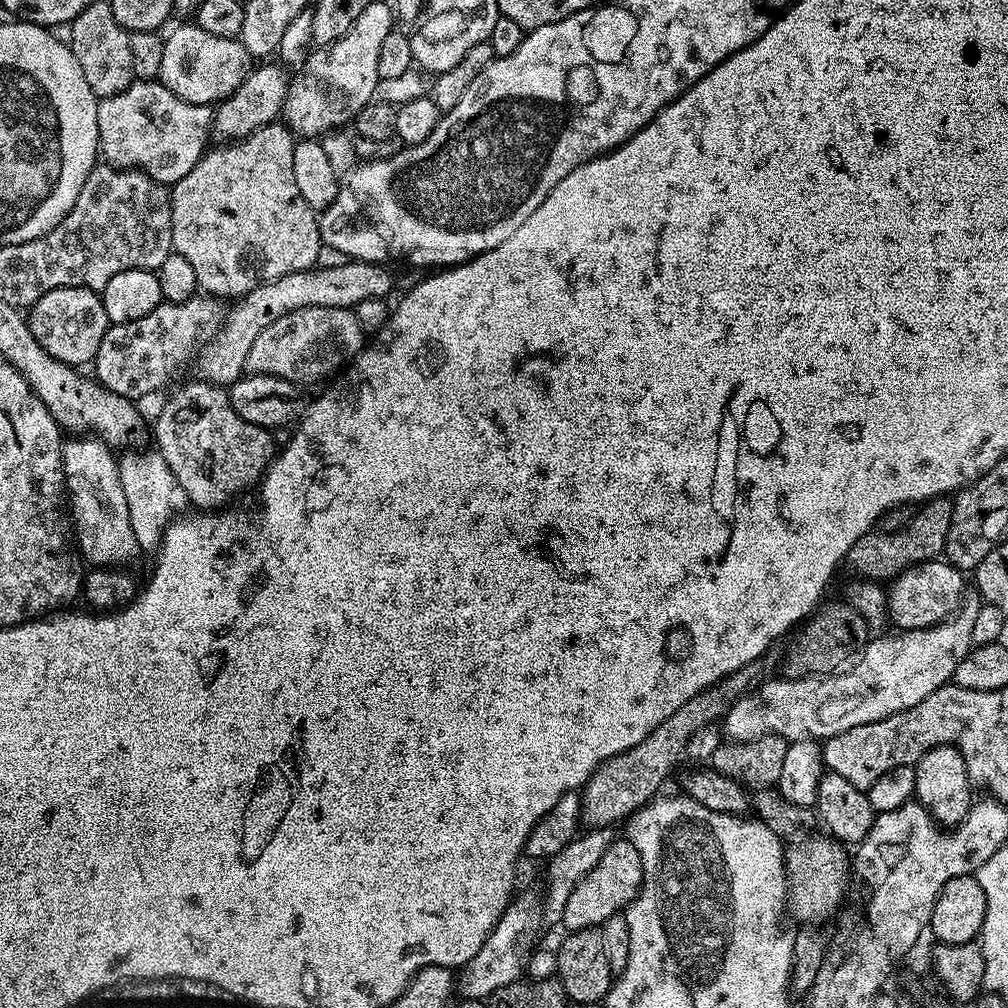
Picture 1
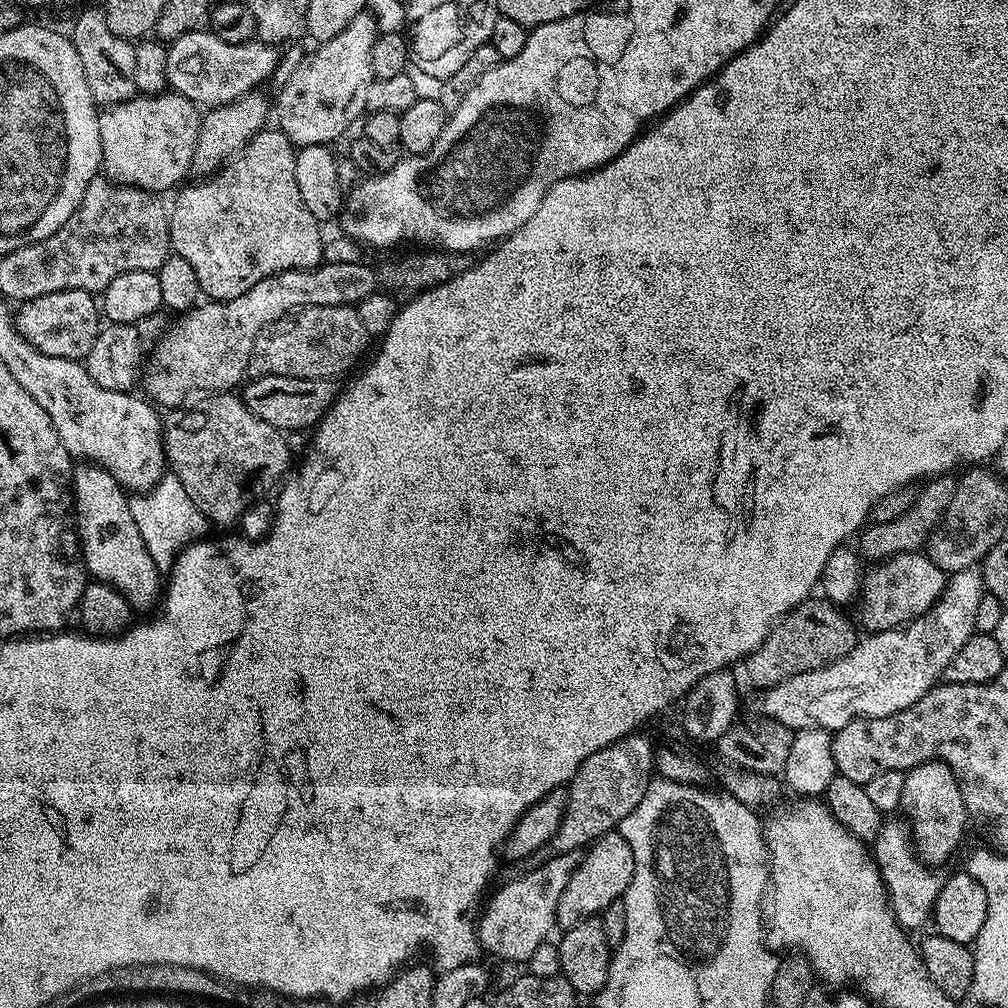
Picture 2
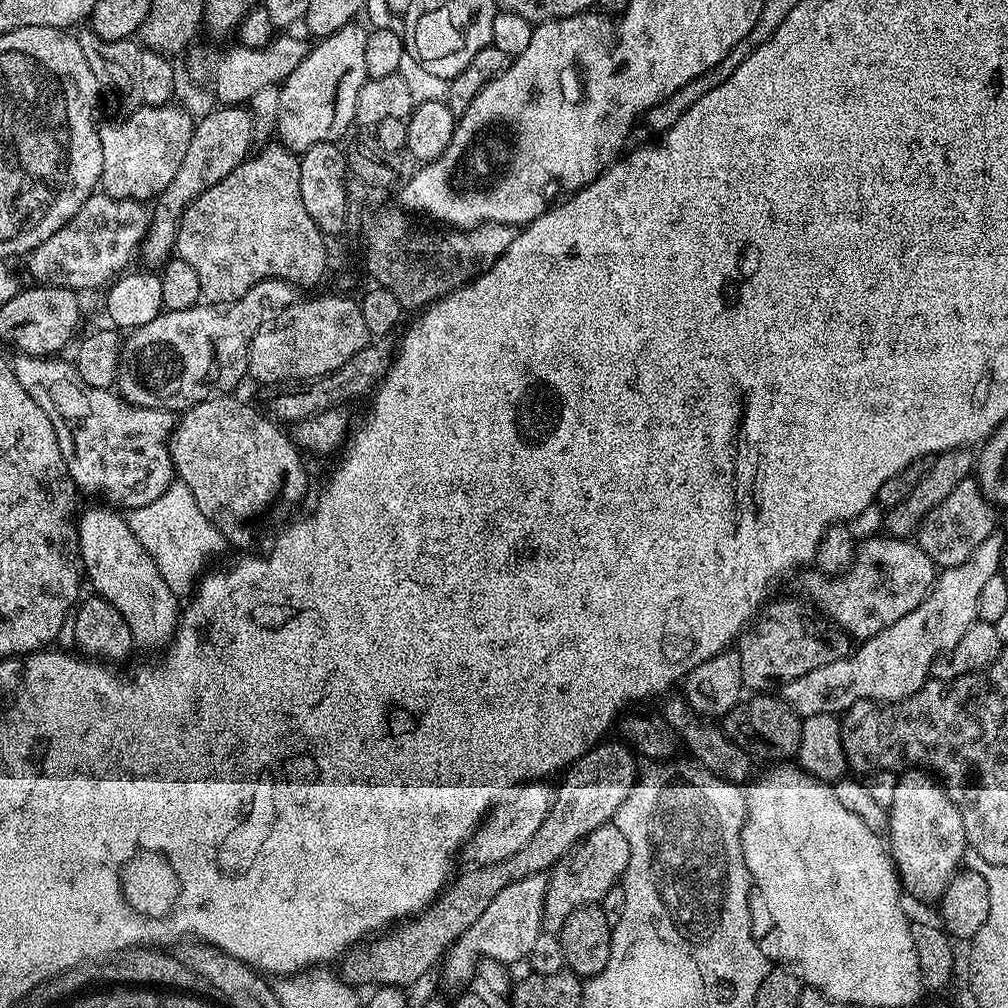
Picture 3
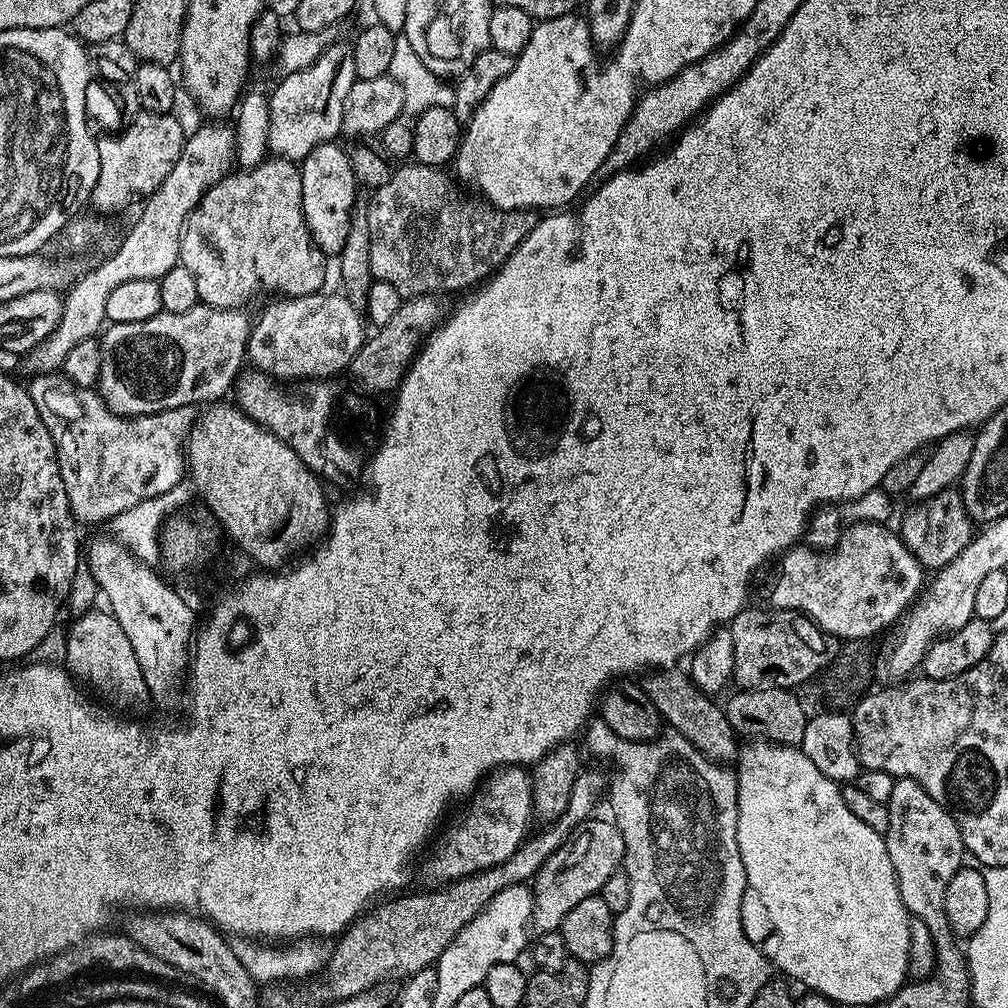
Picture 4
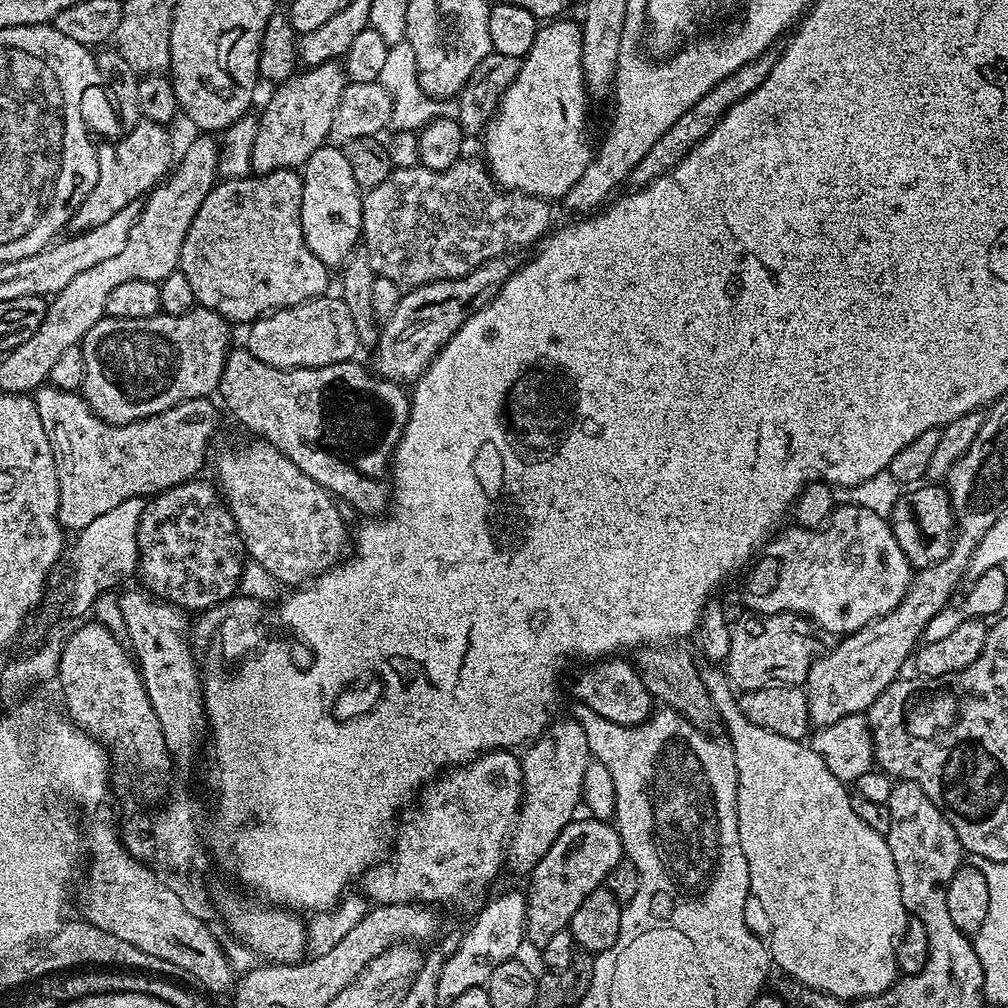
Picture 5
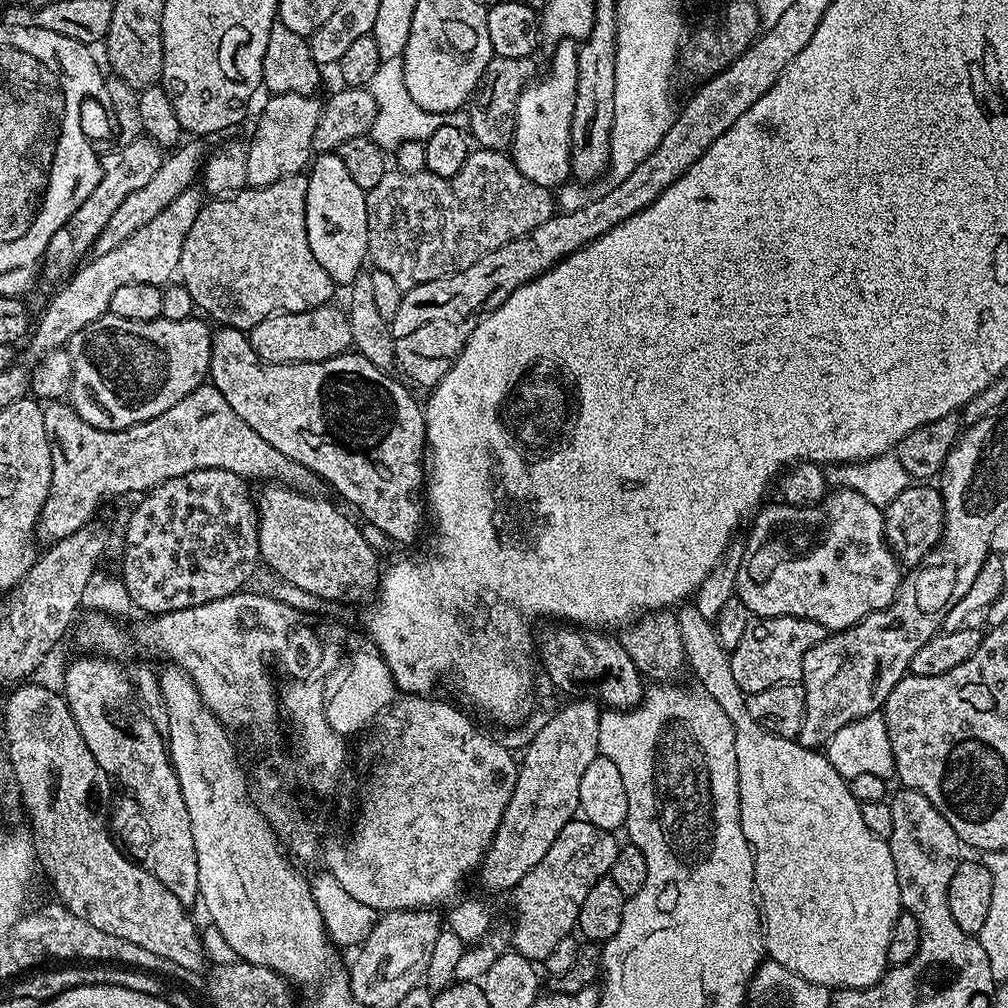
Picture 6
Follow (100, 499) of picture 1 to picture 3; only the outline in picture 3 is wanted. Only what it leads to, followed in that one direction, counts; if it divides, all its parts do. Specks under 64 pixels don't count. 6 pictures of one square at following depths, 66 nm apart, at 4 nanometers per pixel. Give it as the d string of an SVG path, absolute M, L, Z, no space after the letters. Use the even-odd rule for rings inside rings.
M112 506L104 508L88 508L79 513L78 531L80 534L80 560L84 564L84 574L87 583L92 583L91 591L101 596L106 602L110 602L126 618L126 626L130 626L133 641L137 645L145 644L148 648L163 649L175 636L180 623L181 605L176 605L177 593L162 578L154 558L146 554L142 542L134 538L134 530L130 530L127 515L123 511Z

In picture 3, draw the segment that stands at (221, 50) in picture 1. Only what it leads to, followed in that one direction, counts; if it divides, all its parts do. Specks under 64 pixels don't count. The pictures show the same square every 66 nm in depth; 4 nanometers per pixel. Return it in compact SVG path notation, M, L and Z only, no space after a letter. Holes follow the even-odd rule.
M292 34L277 35L265 48L246 48L235 46L229 52L219 52L216 48L187 49L188 76L196 84L209 88L224 106L244 106L254 93L263 88L271 88L284 83L284 79L294 70L298 70L298 62L306 58L310 44L307 39L299 40Z

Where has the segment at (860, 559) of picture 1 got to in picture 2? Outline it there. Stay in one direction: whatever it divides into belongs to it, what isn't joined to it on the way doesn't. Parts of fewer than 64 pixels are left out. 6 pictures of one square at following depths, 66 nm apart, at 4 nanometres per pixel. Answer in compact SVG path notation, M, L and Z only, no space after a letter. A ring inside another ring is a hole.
M952 474L933 477L923 485L924 489L922 487L919 489L914 506L910 506L910 510L906 510L902 518L894 518L894 522L881 524L869 523L858 536L860 556L868 562L879 562L889 560L899 552L921 551L932 537L932 531L942 522L946 510L950 510L950 502L954 502L957 483L957 477Z

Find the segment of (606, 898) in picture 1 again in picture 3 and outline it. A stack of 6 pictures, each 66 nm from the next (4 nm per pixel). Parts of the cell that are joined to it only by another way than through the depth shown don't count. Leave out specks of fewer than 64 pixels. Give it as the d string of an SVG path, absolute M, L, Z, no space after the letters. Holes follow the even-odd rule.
M609 822L591 832L551 869L547 877L543 927L549 932L559 933L570 914L587 904L599 905L607 891L621 883L629 862L630 845L626 843L622 830L618 830L615 823Z

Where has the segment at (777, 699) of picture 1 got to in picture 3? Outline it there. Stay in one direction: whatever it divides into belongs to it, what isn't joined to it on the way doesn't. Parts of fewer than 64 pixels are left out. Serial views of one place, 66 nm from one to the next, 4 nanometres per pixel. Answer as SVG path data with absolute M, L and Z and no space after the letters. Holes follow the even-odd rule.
M994 534L962 562L962 566L943 569L933 582L928 597L906 618L898 618L894 626L874 634L869 640L863 641L859 645L860 649L856 653L837 658L831 664L818 666L818 670L810 670L810 674L802 674L802 678L794 678L789 684L783 685L782 699L797 716L813 716L814 714L843 714L848 711L849 706L859 700L870 700L885 704L899 704L901 700L910 698L924 684L928 683L932 671L932 663L949 652L954 646L958 646L958 638L970 630L970 626L978 619L978 597L982 595L982 589L986 587L986 582L994 578L1000 571L1000 559L1002 550L1006 546L1006 540L1000 534Z

